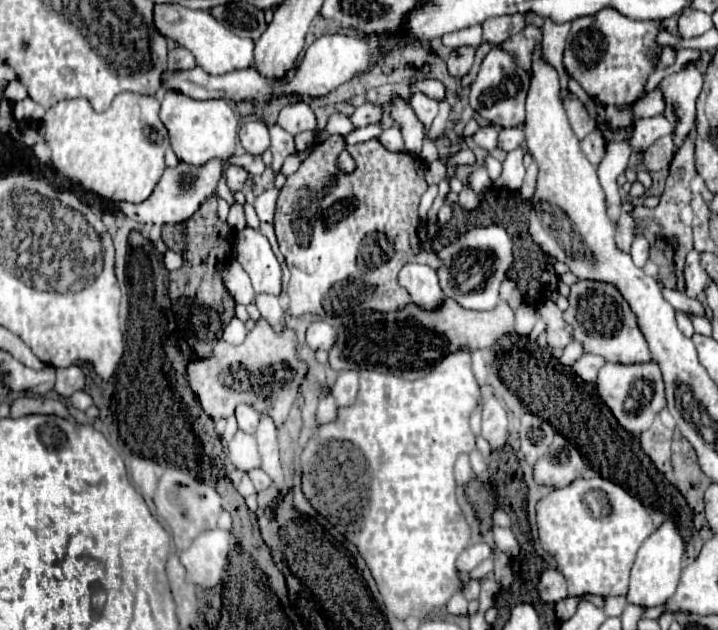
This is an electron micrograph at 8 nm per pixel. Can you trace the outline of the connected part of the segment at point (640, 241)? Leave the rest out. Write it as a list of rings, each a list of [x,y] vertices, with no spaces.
[[[638,236],[634,242],[632,242],[632,248],[630,248],[630,256],[634,260],[634,264],[638,268],[644,268],[646,260],[648,260],[648,252],[650,252],[650,244],[646,242],[646,238]]]

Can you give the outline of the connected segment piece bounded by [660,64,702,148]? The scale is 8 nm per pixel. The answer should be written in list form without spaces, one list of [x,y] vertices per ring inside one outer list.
[[[690,64],[686,70],[666,76],[660,86],[664,92],[664,100],[676,106],[676,114],[680,118],[680,122],[674,128],[674,142],[676,148],[680,148],[694,126],[696,98],[702,90],[702,74],[694,64]]]

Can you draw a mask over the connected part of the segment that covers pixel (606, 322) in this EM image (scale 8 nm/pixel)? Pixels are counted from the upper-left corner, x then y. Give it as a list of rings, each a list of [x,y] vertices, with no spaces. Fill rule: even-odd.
[[[578,280],[576,284],[570,286],[568,302],[570,306],[564,312],[564,322],[572,328],[574,332],[572,340],[580,342],[584,352],[598,354],[608,362],[620,362],[620,364],[642,364],[652,358],[648,342],[640,332],[638,318],[634,318],[634,312],[630,310],[628,302],[614,286],[606,282]]]

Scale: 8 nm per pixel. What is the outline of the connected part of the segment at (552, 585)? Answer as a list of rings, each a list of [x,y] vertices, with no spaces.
[[[556,568],[544,570],[542,576],[540,576],[540,580],[538,580],[538,594],[548,604],[556,604],[562,598],[566,598],[568,592],[566,592],[566,580],[564,580],[564,576]]]

